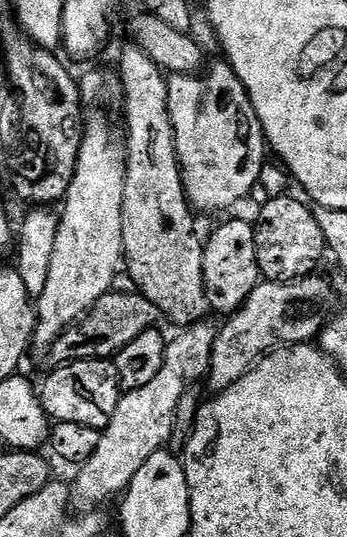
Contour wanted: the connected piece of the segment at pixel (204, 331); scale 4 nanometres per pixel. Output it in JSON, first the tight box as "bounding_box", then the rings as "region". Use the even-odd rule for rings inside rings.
{"bounding_box":[72,319,218,506],"region":[[[209,319],[197,324],[185,325],[173,337],[169,337],[164,354],[164,366],[148,382],[136,390],[119,395],[116,414],[112,422],[101,429],[100,446],[96,446],[92,458],[88,458],[77,469],[78,477],[72,480],[72,492],[86,503],[86,506],[102,506],[105,500],[121,497],[129,488],[132,478],[140,466],[152,458],[152,454],[163,451],[174,436],[174,415],[180,396],[189,387],[197,385],[210,371],[212,346],[218,337],[218,328],[210,325]],[[202,376],[202,379],[200,379]]]}

